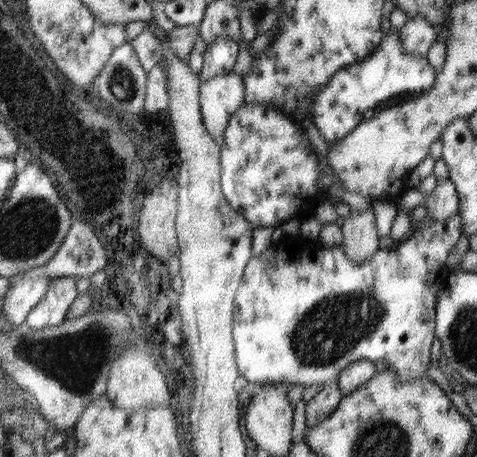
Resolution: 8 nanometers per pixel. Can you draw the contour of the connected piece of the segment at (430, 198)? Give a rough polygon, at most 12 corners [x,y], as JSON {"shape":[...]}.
{"shape":[[439,180],[435,191],[424,197],[435,221],[459,213],[461,195],[455,181]]}

